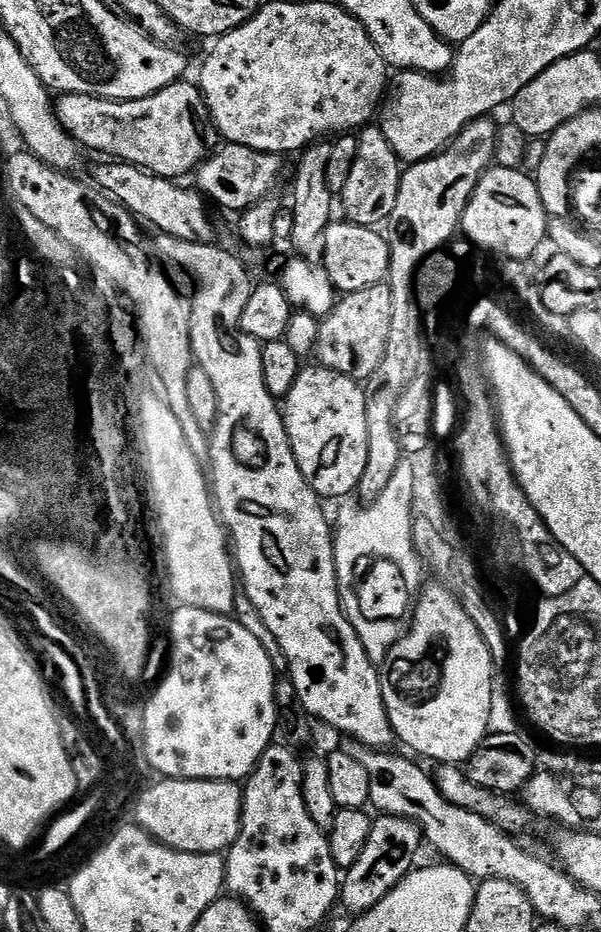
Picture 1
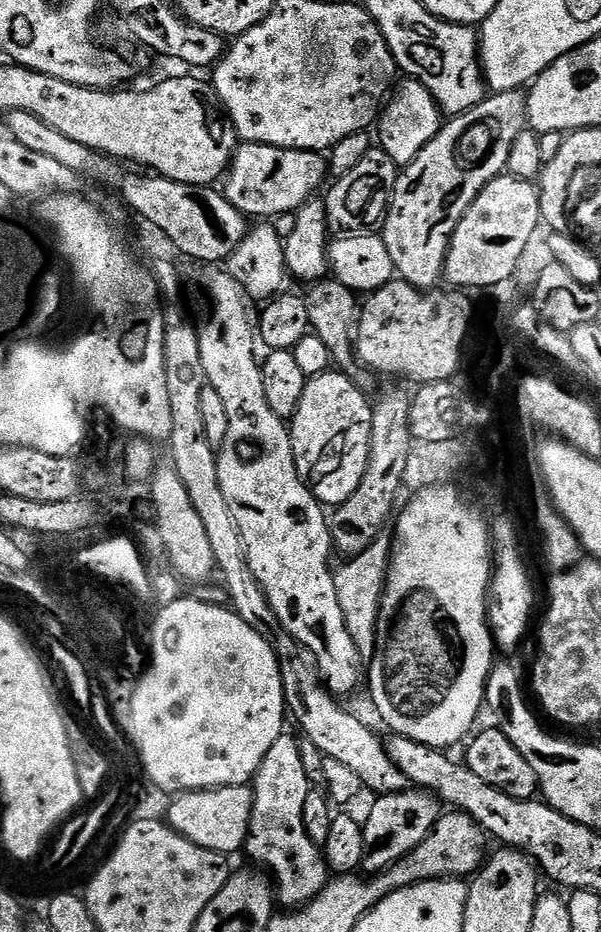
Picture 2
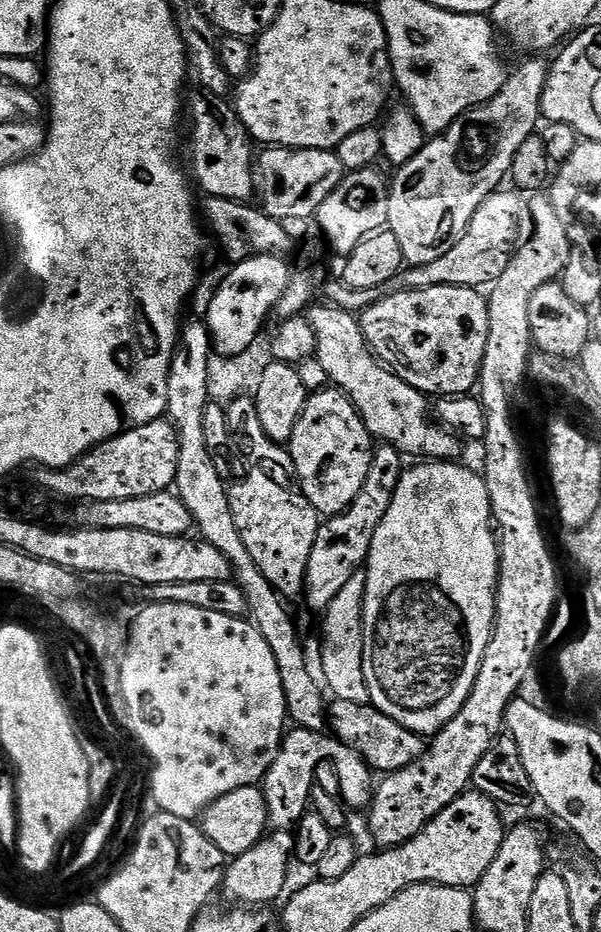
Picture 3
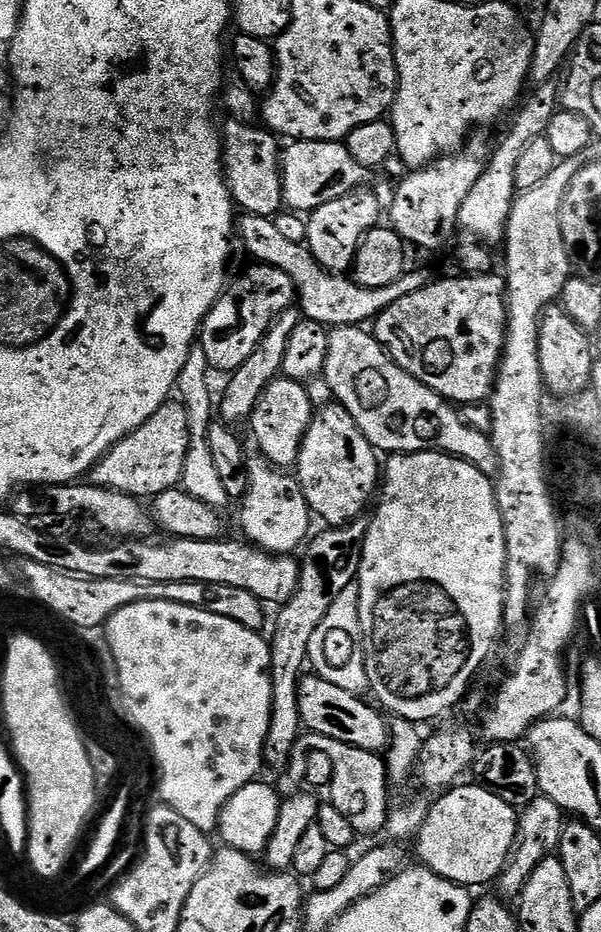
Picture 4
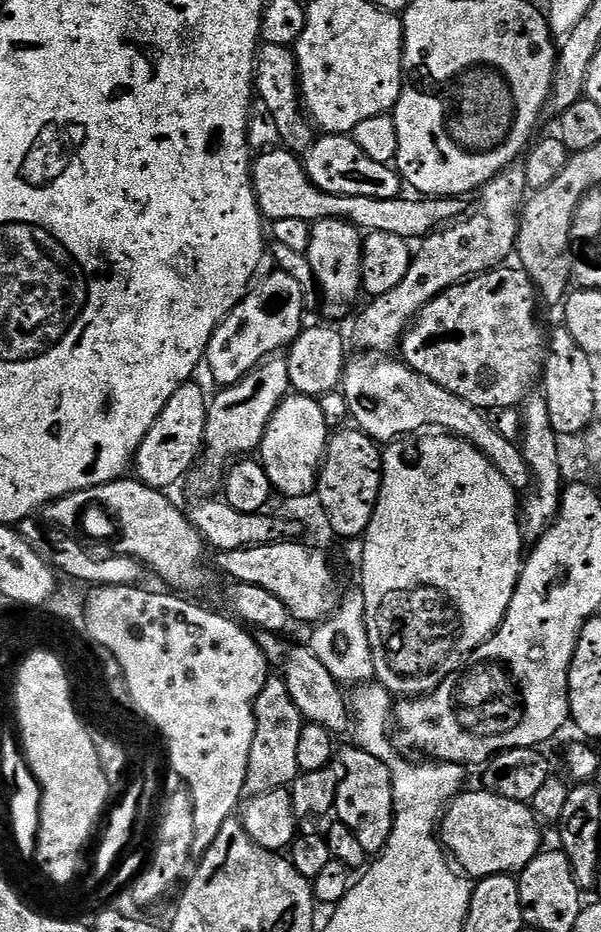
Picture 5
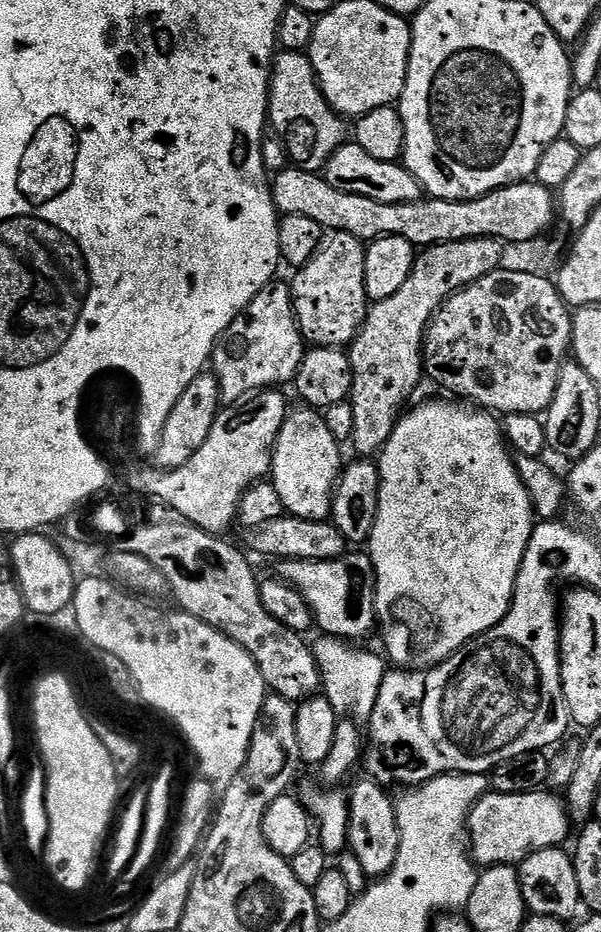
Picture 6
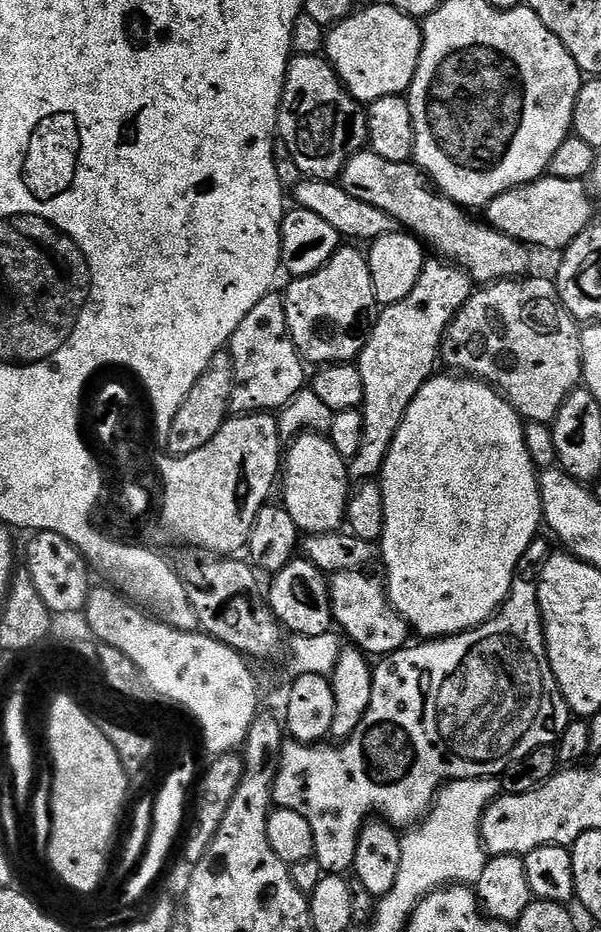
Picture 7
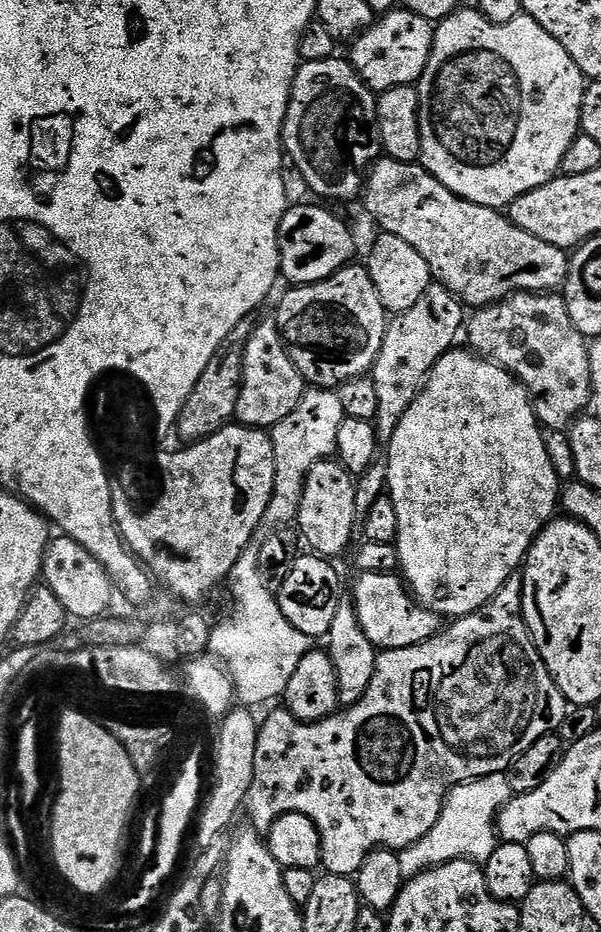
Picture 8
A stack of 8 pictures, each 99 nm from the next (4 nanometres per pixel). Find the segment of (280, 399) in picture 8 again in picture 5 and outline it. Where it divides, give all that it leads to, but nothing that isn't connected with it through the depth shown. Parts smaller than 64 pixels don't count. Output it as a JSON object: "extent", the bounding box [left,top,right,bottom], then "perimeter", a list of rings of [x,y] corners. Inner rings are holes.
{"extent":[206,270,306,388],"perimeter":[[[272,270],[269,276],[261,275],[249,288],[248,293],[230,310],[230,314],[212,331],[206,353],[206,368],[212,380],[220,388],[228,388],[244,380],[265,360],[283,353],[295,342],[304,321],[304,299],[306,293],[290,274]]]}

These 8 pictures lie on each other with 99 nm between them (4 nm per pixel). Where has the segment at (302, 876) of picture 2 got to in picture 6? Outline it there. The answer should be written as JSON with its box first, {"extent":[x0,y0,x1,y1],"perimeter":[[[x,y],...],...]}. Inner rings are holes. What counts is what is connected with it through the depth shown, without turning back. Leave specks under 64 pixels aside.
{"extent":[347,778,400,878],"perimeter":[[[363,778],[353,786],[348,798],[348,843],[347,847],[358,858],[362,870],[369,878],[387,876],[388,871],[398,862],[400,827],[396,817],[393,797],[388,797],[389,789],[377,780]]]}

